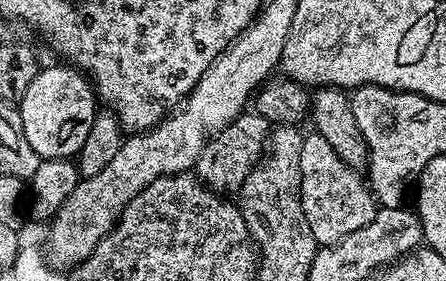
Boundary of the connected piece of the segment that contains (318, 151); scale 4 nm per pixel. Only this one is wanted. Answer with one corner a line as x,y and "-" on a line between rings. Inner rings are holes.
308,132
301,143
301,203
309,227
320,245
340,241
345,235
365,227
375,218
377,202
368,182
329,147
319,133
-
360,177
360,178
359,178

